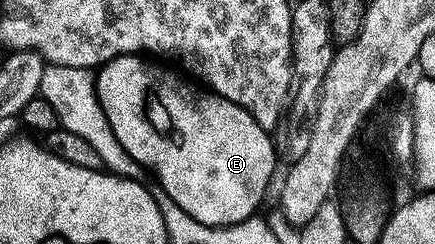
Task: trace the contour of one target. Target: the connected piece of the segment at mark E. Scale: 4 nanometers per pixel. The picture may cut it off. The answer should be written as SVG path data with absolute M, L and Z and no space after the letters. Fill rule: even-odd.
M119 56L117 60L112 60L99 69L98 75L95 77L96 97L100 99L102 110L112 127L112 133L118 138L118 142L122 142L122 150L126 150L126 154L130 154L130 158L134 158L134 162L139 164L145 173L152 172L153 178L160 183L161 189L159 191L163 195L169 196L178 206L182 206L182 210L186 210L186 214L190 214L190 218L194 218L194 222L202 222L202 226L210 226L211 228L229 228L245 224L247 220L253 219L259 213L256 211L263 206L264 199L268 196L268 187L271 186L272 179L276 176L278 157L275 139L265 128L258 126L258 122L254 122L254 118L242 106L224 100L221 96L208 90L195 92L187 84L187 82L189 83L187 79L184 79L185 81L179 80L174 73L167 72L166 69L159 68L156 64L159 63L149 62L140 56Z

